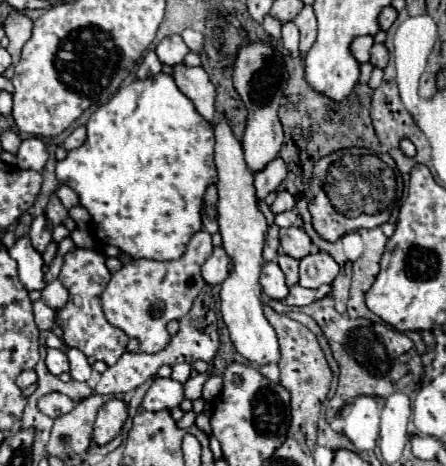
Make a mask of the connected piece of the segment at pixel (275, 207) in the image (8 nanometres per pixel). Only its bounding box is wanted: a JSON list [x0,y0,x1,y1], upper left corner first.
[270,190,294,214]

